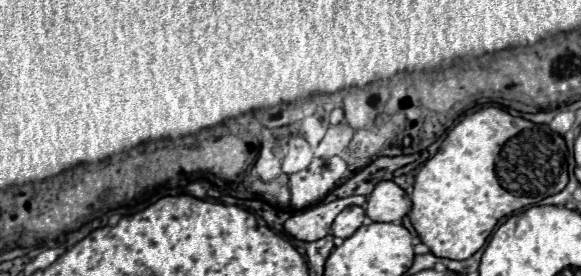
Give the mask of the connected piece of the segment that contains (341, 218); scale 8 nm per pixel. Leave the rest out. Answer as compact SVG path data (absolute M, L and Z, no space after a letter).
M360 206L344 208L344 210L336 216L336 220L332 222L332 234L338 236L338 238L348 238L348 236L352 236L364 222L366 222L364 208L360 208Z

